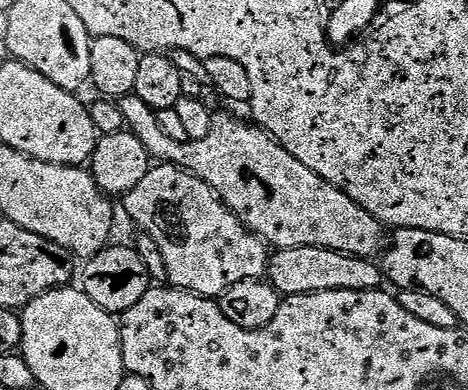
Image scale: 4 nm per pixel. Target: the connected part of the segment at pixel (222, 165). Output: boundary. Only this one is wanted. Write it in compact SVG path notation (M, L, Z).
M134 92L119 99L119 104L122 108L125 127L131 134L138 136L138 140L142 140L149 159L160 164L181 166L183 170L189 170L191 174L210 184L210 188L214 188L214 192L226 204L226 208L230 208L230 212L238 216L242 225L258 235L273 251L286 248L326 248L350 256L375 259L385 249L385 227L373 214L366 212L366 208L362 208L354 200L350 200L346 192L334 188L334 184L310 172L310 168L306 168L302 160L294 160L294 156L290 156L290 152L286 152L286 148L280 145L268 131L260 129L251 121L243 122L232 114L216 112L212 115L210 136L205 136L197 142L179 142L170 140L170 136L162 132L156 111Z

